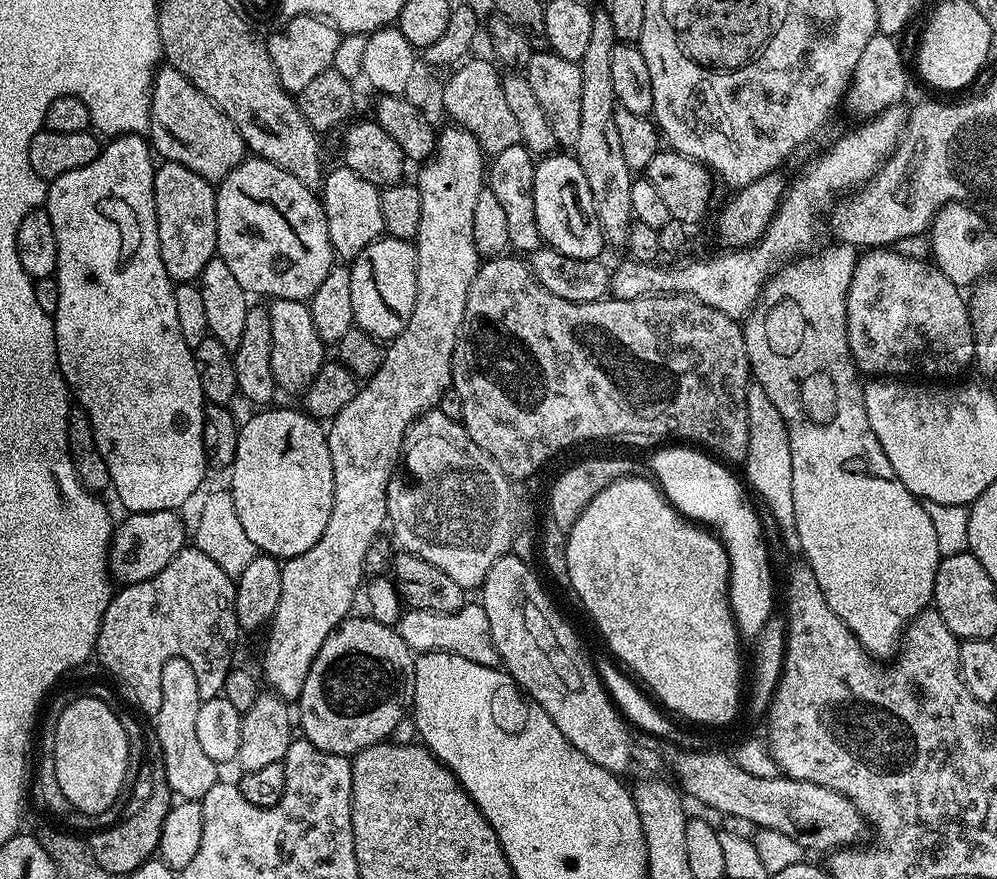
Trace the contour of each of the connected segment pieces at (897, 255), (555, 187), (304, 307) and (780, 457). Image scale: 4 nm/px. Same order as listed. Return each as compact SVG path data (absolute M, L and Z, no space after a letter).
M891 247L873 248L865 251L856 261L854 278L850 282L848 291L848 301L846 302L846 326L848 327L848 341L852 351L852 360L856 363L857 369L861 373L869 372L867 375L872 378L920 378L916 376L956 376L959 372L964 372L969 367L973 367L976 358L976 343L972 333L972 323L968 317L968 302L965 293L961 291L957 284L950 282L946 274L937 268L935 263L924 258L906 256L899 250Z
M549 154L535 161L532 179L532 201L534 218L538 222L540 239L547 247L558 250L570 258L595 260L606 248L604 231L600 229L598 214L594 210L594 198L582 166L578 166L575 155Z
M272 300L267 305L270 318L270 370L274 370L276 387L281 393L303 393L314 382L326 362L325 340L314 330L312 309L302 300Z
M749 383L746 394L746 414L748 415L748 456L742 471L748 475L746 484L760 495L766 512L773 516L781 533L795 533L794 522L794 465L790 462L790 438L782 414L778 414L774 402L766 398L766 390L758 383Z

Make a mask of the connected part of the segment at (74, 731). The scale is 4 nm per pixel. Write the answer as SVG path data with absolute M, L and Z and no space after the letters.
M80 694L62 710L54 728L54 774L58 774L58 786L62 786L69 805L88 816L106 811L116 799L121 799L130 776L128 743L113 705Z

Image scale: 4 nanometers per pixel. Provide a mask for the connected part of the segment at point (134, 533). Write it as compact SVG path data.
M154 510L125 515L125 520L115 525L112 544L108 548L108 570L117 585L137 584L152 580L158 570L166 570L170 558L186 547L183 518L176 510Z

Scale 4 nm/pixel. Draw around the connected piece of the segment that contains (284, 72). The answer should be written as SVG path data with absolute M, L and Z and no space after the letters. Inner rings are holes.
M294 16L287 21L285 28L280 28L271 37L267 37L270 62L274 62L274 70L278 74L278 82L287 92L298 94L306 90L306 85L313 78L318 78L325 70L337 62L336 55L340 52L340 31L318 16Z

